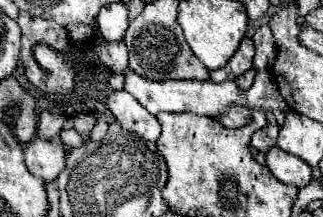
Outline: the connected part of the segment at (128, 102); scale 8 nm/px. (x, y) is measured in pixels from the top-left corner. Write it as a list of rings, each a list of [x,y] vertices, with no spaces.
[[[119,90],[111,92],[107,98],[107,106],[113,112],[113,116],[125,126],[125,130],[131,130],[139,134],[145,140],[157,140],[161,134],[161,126],[153,114],[149,114],[129,92]]]

